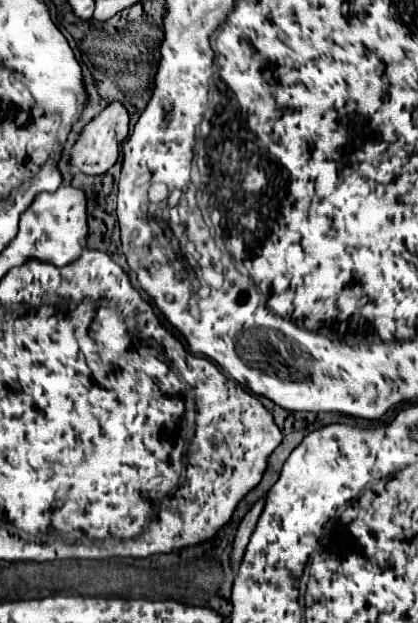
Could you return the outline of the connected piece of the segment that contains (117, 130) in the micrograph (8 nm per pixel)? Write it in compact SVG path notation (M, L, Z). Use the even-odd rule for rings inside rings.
M120 101L110 103L86 129L80 133L80 139L72 151L72 165L88 175L102 175L106 173L120 155L120 143L128 135L128 111Z

